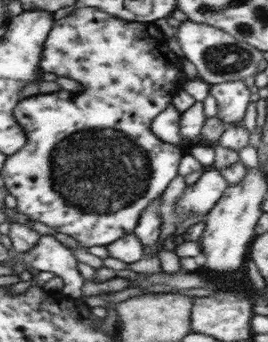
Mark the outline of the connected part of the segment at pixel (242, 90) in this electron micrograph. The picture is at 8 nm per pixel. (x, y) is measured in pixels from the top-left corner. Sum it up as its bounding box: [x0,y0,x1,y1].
[208,80,249,125]

